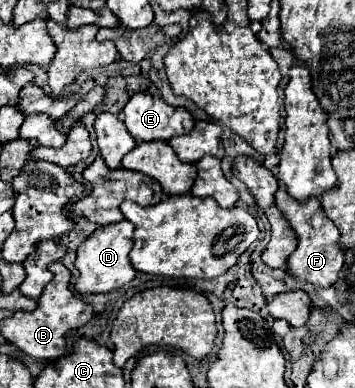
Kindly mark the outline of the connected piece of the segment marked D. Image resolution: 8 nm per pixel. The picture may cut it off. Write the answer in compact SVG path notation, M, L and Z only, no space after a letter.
M129 220L99 226L77 248L75 268L79 270L79 278L75 282L75 290L81 294L107 294L115 288L121 288L125 282L131 282L137 274L129 262L131 248L133 248L133 224Z

